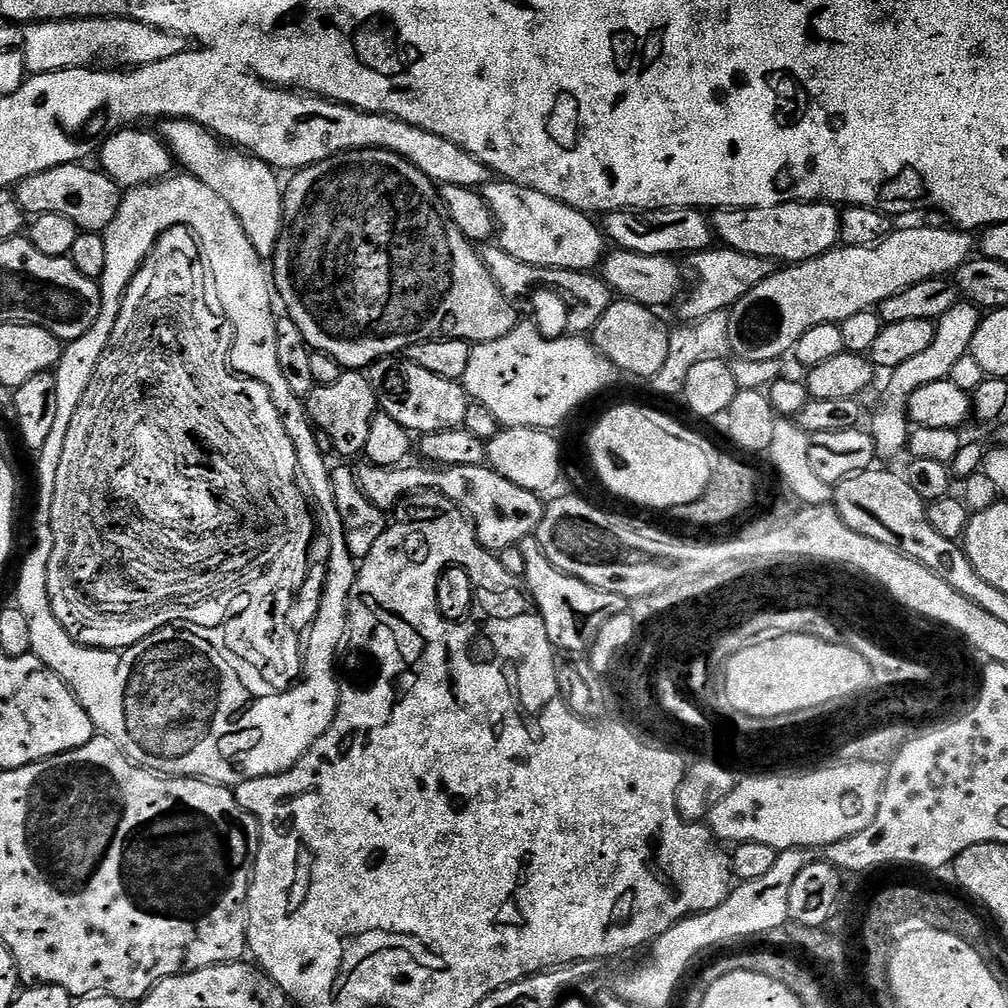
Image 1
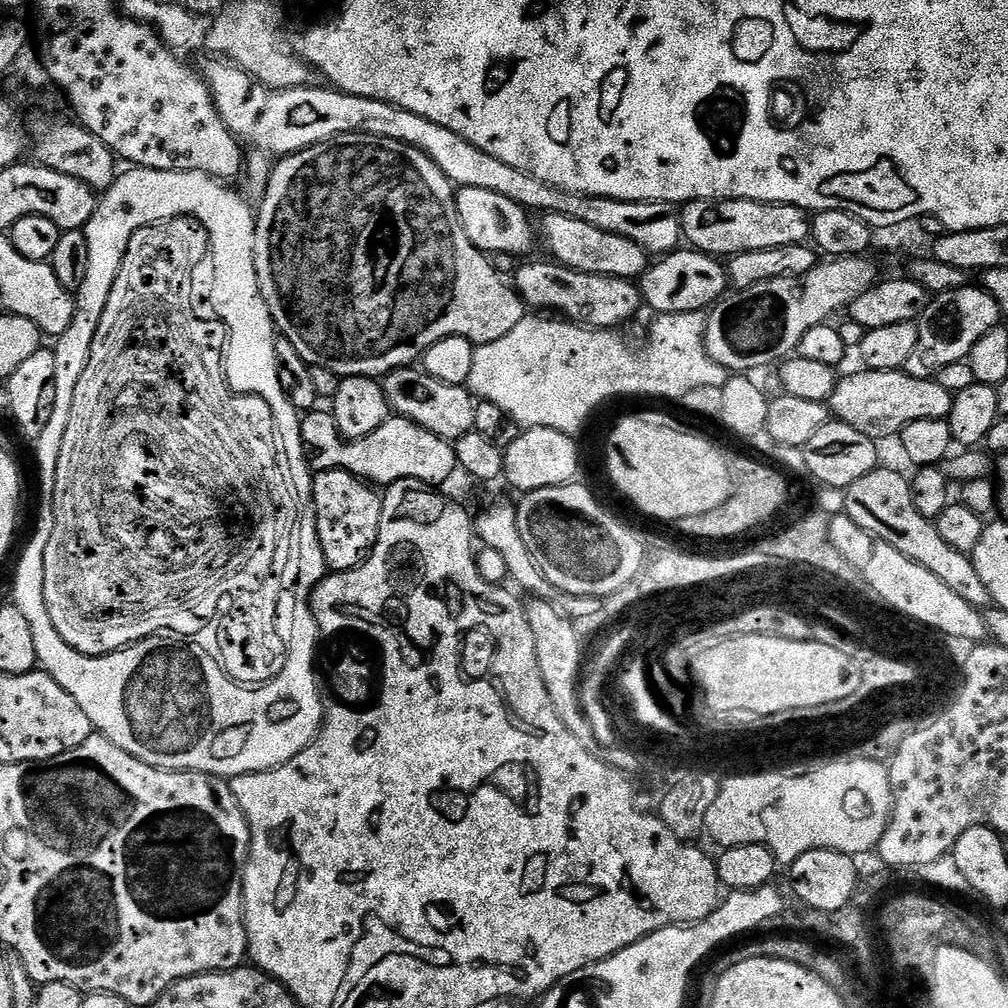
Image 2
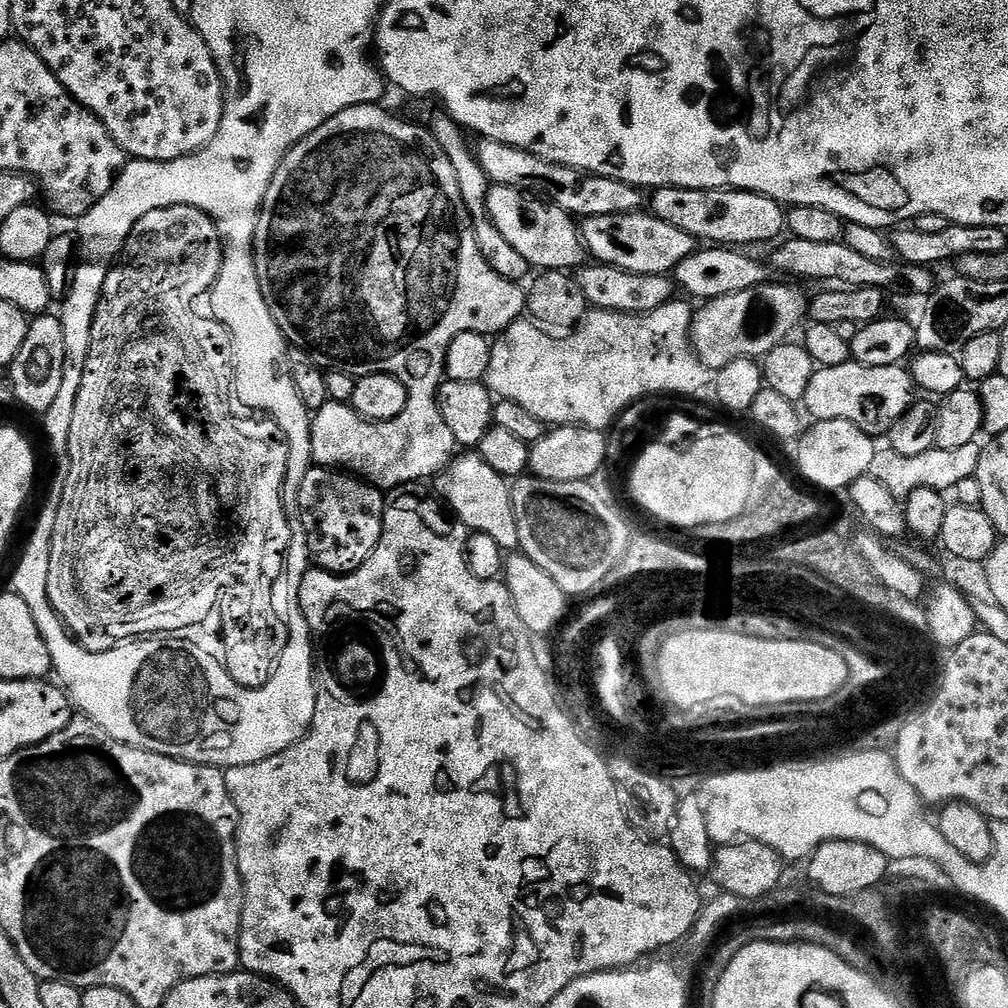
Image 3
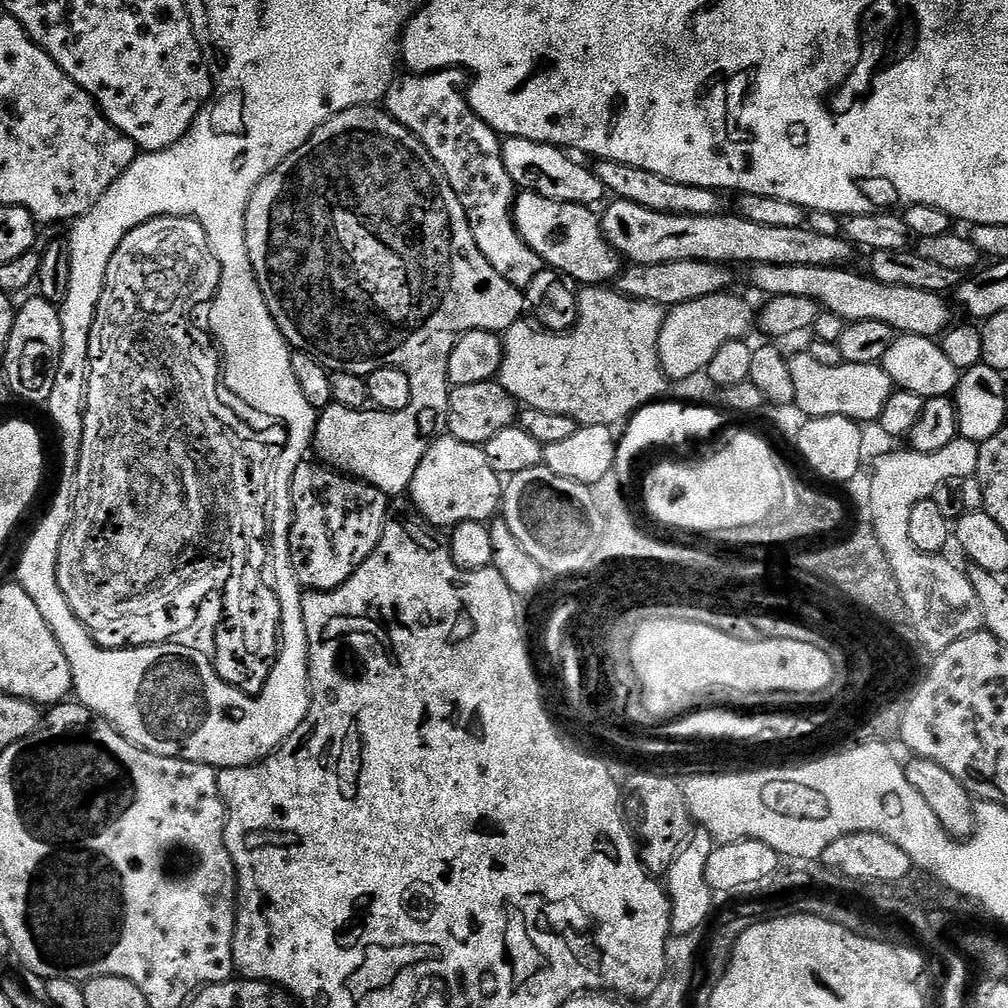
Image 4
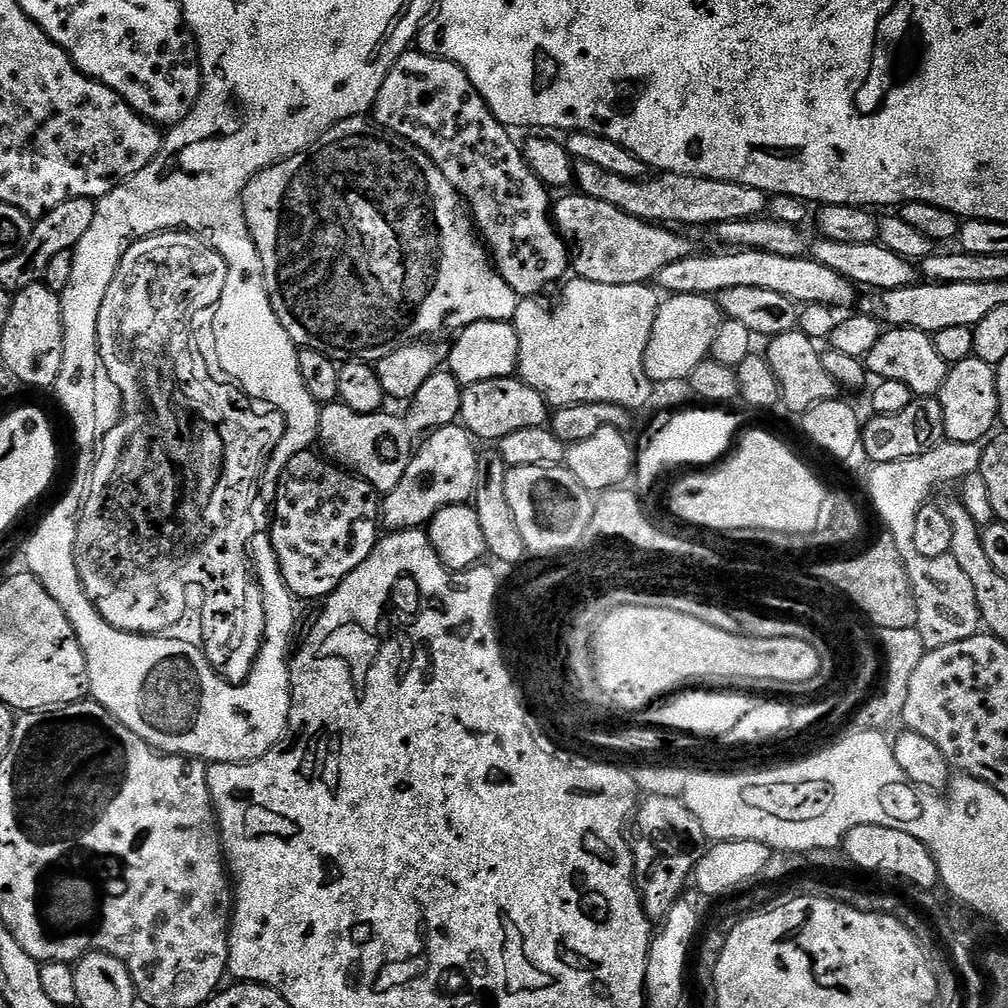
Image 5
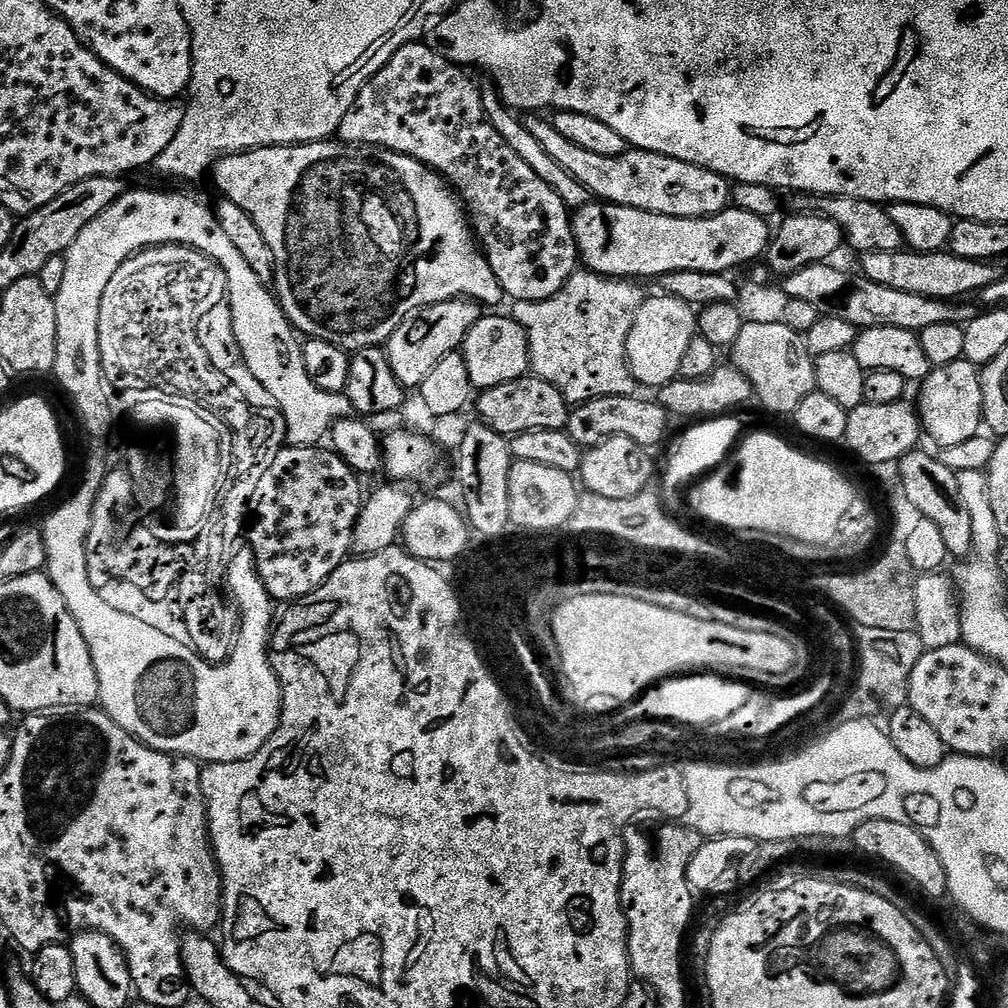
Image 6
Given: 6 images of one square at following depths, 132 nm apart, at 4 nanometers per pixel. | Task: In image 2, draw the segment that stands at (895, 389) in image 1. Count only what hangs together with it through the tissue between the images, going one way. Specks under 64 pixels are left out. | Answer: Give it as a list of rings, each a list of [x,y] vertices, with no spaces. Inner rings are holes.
[[[965,286],[958,290],[946,290],[946,294],[935,294],[929,299],[926,310],[921,314],[918,321],[920,325],[918,343],[914,345],[910,358],[906,358],[903,372],[914,378],[933,379],[946,366],[950,366],[959,360],[967,361],[970,350],[974,350],[974,342],[978,342],[978,338],[982,338],[982,334],[1001,327],[1002,311],[996,299],[984,287],[972,287]]]

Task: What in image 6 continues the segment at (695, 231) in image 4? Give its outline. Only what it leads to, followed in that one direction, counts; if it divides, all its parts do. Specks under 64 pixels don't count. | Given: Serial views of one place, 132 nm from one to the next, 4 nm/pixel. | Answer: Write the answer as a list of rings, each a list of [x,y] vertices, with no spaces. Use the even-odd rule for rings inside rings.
[[[901,250],[890,254],[863,253],[862,275],[878,286],[890,286],[894,290],[906,290],[906,294],[922,294],[922,298],[938,298],[953,302],[975,297],[986,286],[998,282],[1002,275],[999,263],[991,260],[958,258],[950,250],[942,252],[914,252]]]

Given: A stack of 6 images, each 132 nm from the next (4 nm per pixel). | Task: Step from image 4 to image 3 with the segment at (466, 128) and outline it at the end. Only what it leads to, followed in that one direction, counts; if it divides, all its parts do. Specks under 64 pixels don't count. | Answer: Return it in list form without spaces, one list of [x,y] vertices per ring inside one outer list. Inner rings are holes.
[[[439,115],[433,118],[432,124],[430,123],[430,131],[438,142],[438,146],[442,146],[446,158],[450,158],[450,166],[454,166],[454,178],[458,178],[460,197],[471,219],[472,233],[476,235],[478,250],[482,250],[482,258],[486,258],[486,266],[490,266],[490,270],[494,270],[494,274],[502,274],[502,278],[507,280],[524,282],[526,279],[525,281],[527,281],[530,266],[526,262],[526,258],[522,258],[522,254],[518,254],[518,250],[514,250],[514,246],[510,246],[510,242],[506,242],[506,238],[502,238],[502,234],[498,234],[498,226],[494,226],[488,216],[486,198],[490,181],[488,175],[482,170],[473,145],[471,143],[468,145],[467,138],[469,139],[469,137],[466,135],[465,129],[461,128],[451,116]]]

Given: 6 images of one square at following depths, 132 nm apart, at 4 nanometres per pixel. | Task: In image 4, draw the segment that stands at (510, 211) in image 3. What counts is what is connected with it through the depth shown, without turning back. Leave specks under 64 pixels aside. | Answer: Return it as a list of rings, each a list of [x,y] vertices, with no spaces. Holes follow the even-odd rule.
[[[521,191],[512,209],[512,218],[516,221],[516,233],[523,238],[526,246],[530,246],[530,250],[534,250],[543,258],[549,269],[555,269],[580,286],[604,286],[619,277],[622,271],[622,257],[619,252],[613,250],[610,242],[606,242],[600,225],[601,217],[592,212],[595,211],[587,204],[554,202],[533,192]]]

